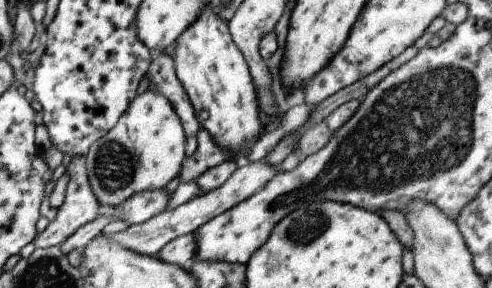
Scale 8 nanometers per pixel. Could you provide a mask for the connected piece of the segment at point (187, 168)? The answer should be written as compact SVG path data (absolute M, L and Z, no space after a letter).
M202 128L196 133L196 142L195 151L185 156L181 162L179 184L195 181L205 170L232 158L228 152L218 147Z

